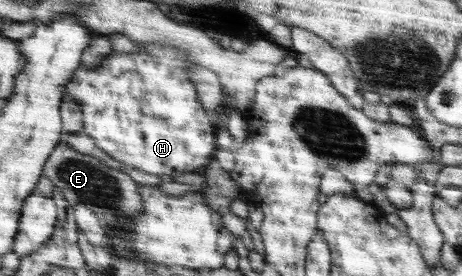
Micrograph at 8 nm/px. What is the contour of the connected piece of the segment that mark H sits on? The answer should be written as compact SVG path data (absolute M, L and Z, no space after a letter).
M137 42L135 45L140 47L136 54L119 54L113 50L99 67L80 65L66 84L64 98L71 95L82 108L82 130L116 161L152 175L173 176L204 167L216 149L214 131L208 115L200 107L194 83L188 81L188 61L180 55L182 51L171 45Z

